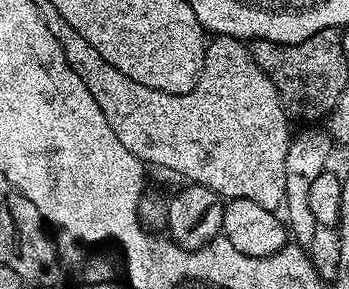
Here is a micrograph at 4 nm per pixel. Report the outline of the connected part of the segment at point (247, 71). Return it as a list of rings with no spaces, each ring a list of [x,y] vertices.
[[[221,38],[208,45],[201,75],[195,84],[191,100],[187,100],[187,108],[169,106],[169,95],[167,95],[161,100],[161,112],[155,114],[107,112],[107,106],[103,105],[105,74],[109,74],[111,67],[113,67],[111,64],[106,64],[105,72],[99,72],[99,76],[79,76],[79,80],[87,84],[91,96],[95,96],[95,104],[99,104],[103,116],[107,116],[107,124],[111,124],[111,132],[119,136],[119,141],[123,143],[123,148],[127,148],[127,152],[131,152],[150,167],[165,162],[167,169],[182,174],[190,183],[211,188],[225,200],[246,198],[271,211],[276,211],[284,203],[287,184],[285,162],[287,144],[291,137],[291,129],[289,130],[291,118],[271,80],[261,71],[259,64],[255,64],[250,47],[244,41]]]

